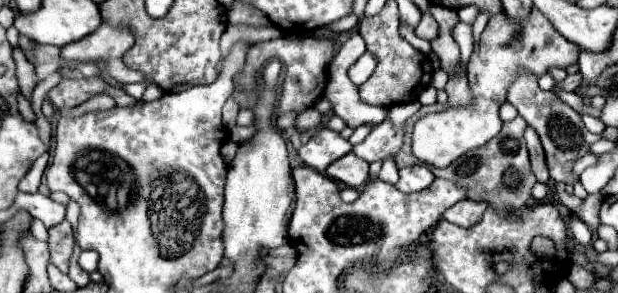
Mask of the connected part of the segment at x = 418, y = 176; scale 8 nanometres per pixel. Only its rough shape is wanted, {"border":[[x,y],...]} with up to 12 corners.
{"border":[[428,165],[400,169],[396,187],[404,193],[426,189],[434,181]]}

